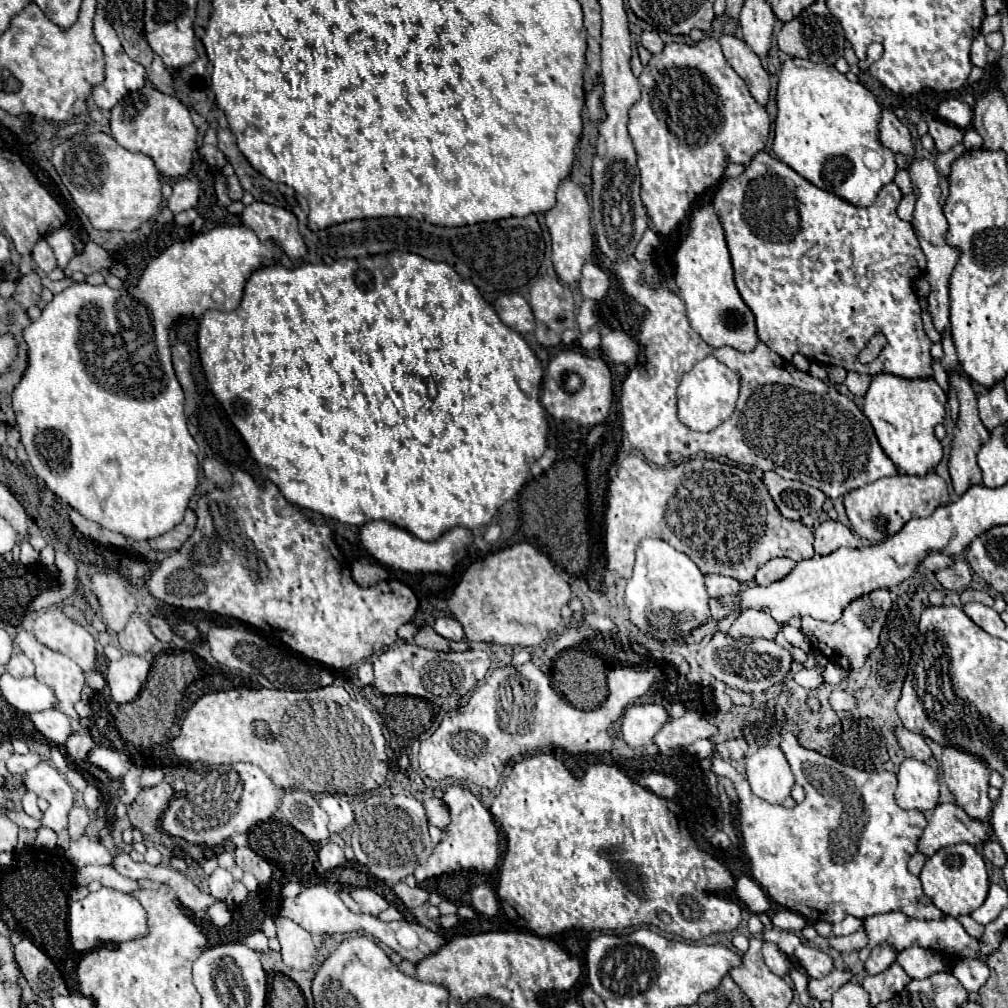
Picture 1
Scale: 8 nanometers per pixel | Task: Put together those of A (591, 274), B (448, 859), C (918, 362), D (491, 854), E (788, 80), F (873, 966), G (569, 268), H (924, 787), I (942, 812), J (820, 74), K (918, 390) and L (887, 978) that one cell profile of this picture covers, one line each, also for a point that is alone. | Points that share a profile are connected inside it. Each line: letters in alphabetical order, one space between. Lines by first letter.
A
B D
C
E J
F
G
H
I
K
L

